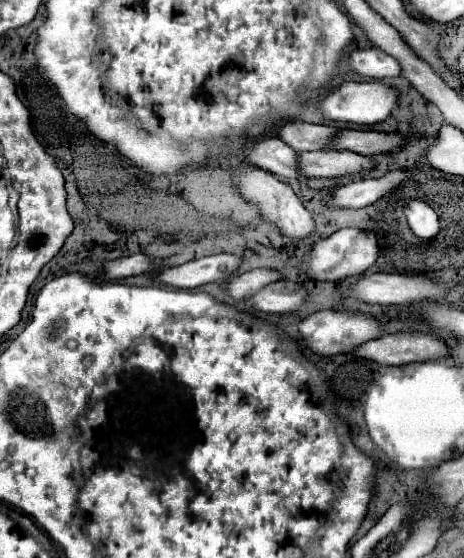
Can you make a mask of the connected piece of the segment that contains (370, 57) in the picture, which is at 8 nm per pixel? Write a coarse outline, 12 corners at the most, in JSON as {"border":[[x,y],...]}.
{"border":[[379,48],[353,50],[349,64],[361,76],[401,76],[399,62]]}

